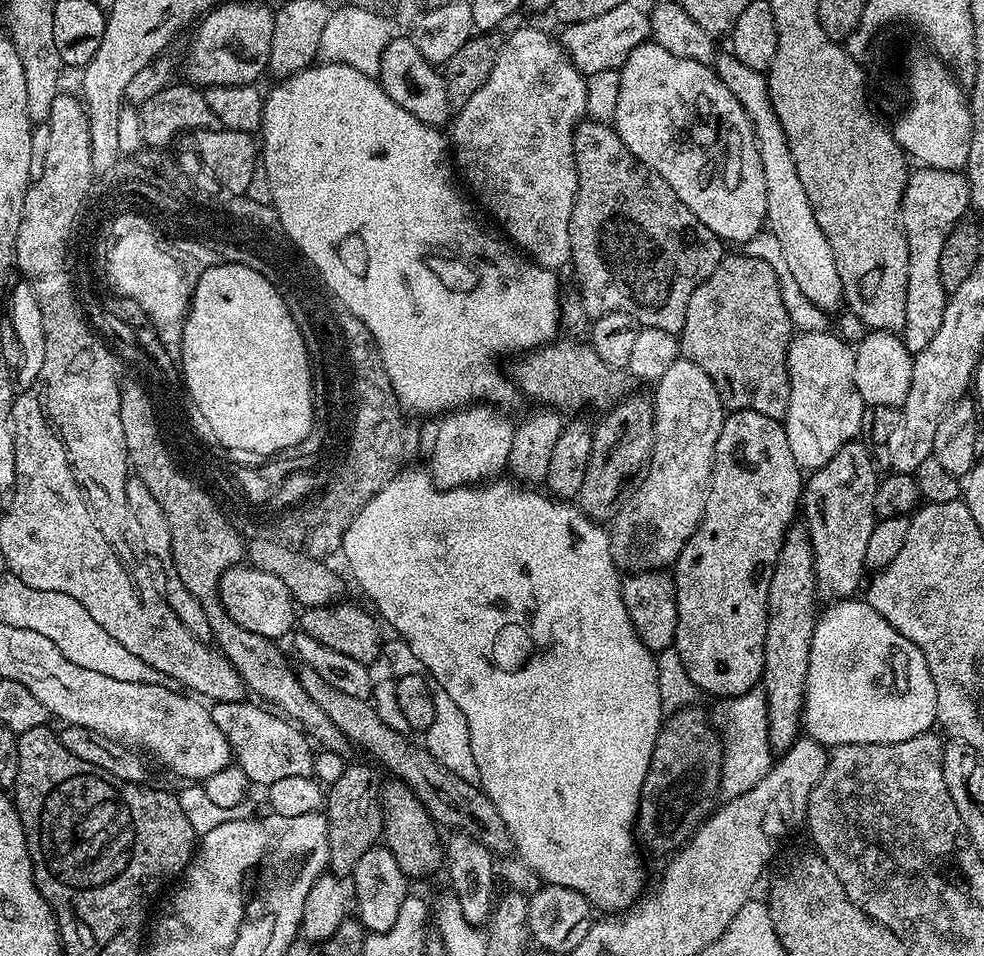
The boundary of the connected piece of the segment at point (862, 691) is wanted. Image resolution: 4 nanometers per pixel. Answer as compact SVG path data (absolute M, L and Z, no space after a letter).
M849 598L837 600L831 606L825 607L822 615L817 619L814 638L810 646L810 666L806 674L806 690L804 691L804 715L802 728L807 735L825 746L838 744L889 744L890 742L906 742L906 738L914 738L918 734L929 731L937 723L936 718L936 687L934 678L930 678L930 670L926 666L926 658L910 638L898 634L878 610L874 610L864 598Z

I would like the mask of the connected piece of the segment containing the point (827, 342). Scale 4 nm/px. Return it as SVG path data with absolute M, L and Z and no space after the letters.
M831 331L800 332L793 335L792 344L788 348L788 381L790 382L790 406L782 421L786 430L786 438L790 438L790 450L799 462L801 469L815 470L826 466L842 446L861 435L862 414L866 407L858 394L854 382L854 362L856 354L849 341L833 334Z

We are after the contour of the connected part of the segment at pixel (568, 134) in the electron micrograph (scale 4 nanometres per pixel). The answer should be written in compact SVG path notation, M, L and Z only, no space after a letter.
M520 28L517 32L512 32L507 37L503 37L500 49L498 50L498 62L494 62L494 70L490 70L490 78L486 78L486 86L482 90L477 90L470 97L470 102L462 106L455 113L451 121L452 136L450 132L450 148L454 153L454 164L462 175L468 179L470 187L476 191L475 199L488 207L488 212L497 220L499 231L521 253L527 254L535 263L544 268L560 270L560 267L567 265L572 258L572 247L570 246L570 226L572 225L572 211L576 201L576 191L578 190L578 178L576 177L576 159L574 158L574 134L577 124L585 119L588 107L586 106L586 77L584 73L576 69L572 64L572 59L564 51L563 44L555 35L547 36L540 28Z

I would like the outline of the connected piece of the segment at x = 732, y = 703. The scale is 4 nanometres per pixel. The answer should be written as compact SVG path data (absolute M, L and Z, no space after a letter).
M763 687L751 688L746 694L734 696L723 701L720 708L718 731L724 741L724 761L720 775L720 791L731 798L754 790L762 778L772 769L774 750L770 746L768 729L768 698Z

